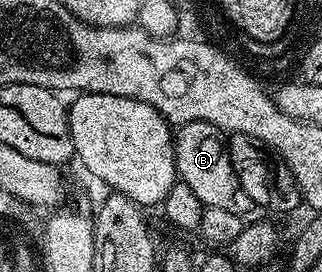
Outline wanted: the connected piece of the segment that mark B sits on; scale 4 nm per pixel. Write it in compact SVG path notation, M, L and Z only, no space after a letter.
M194 121L183 124L175 132L176 144L176 174L179 182L190 185L205 207L226 209L241 217L247 216L248 210L253 210L252 198L242 189L238 177L234 173L234 165L228 156L228 144L225 132L219 131L206 121Z

